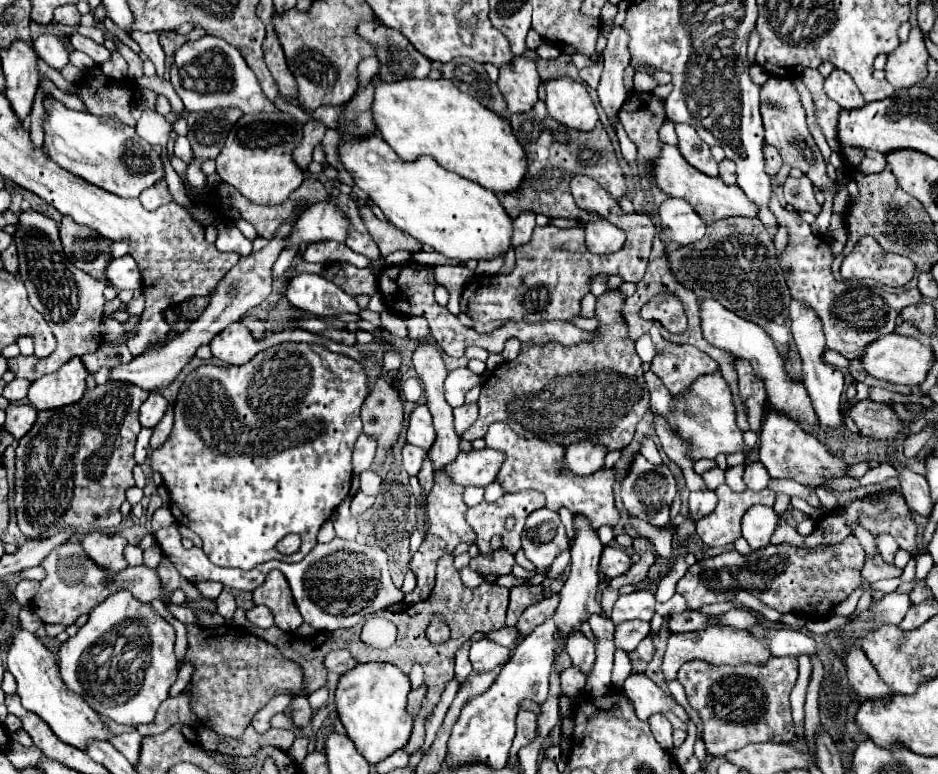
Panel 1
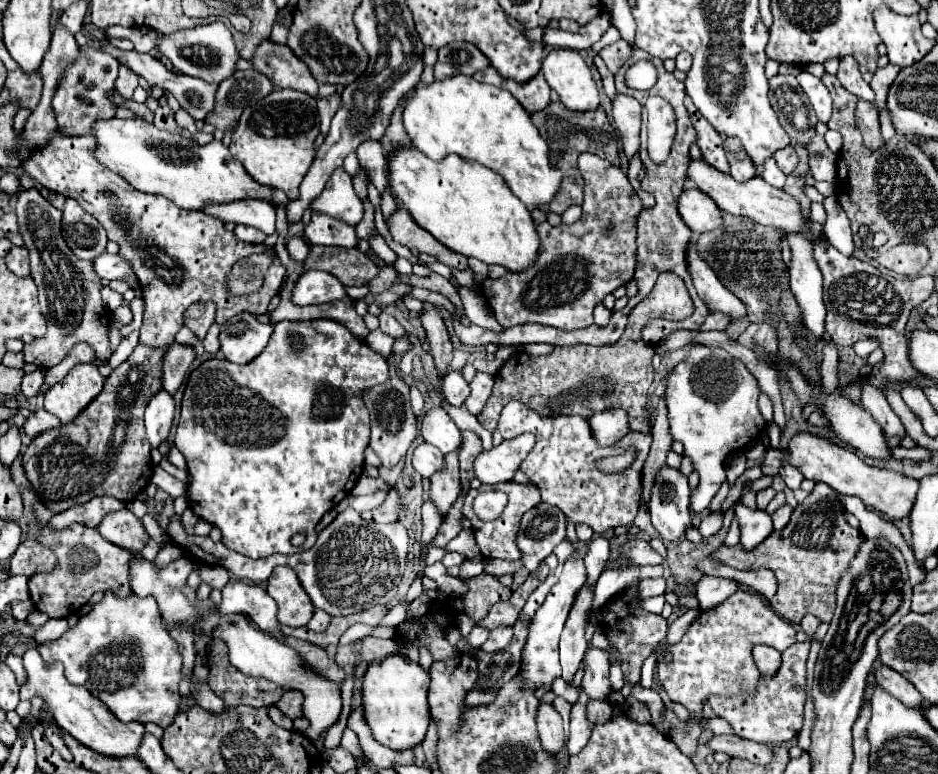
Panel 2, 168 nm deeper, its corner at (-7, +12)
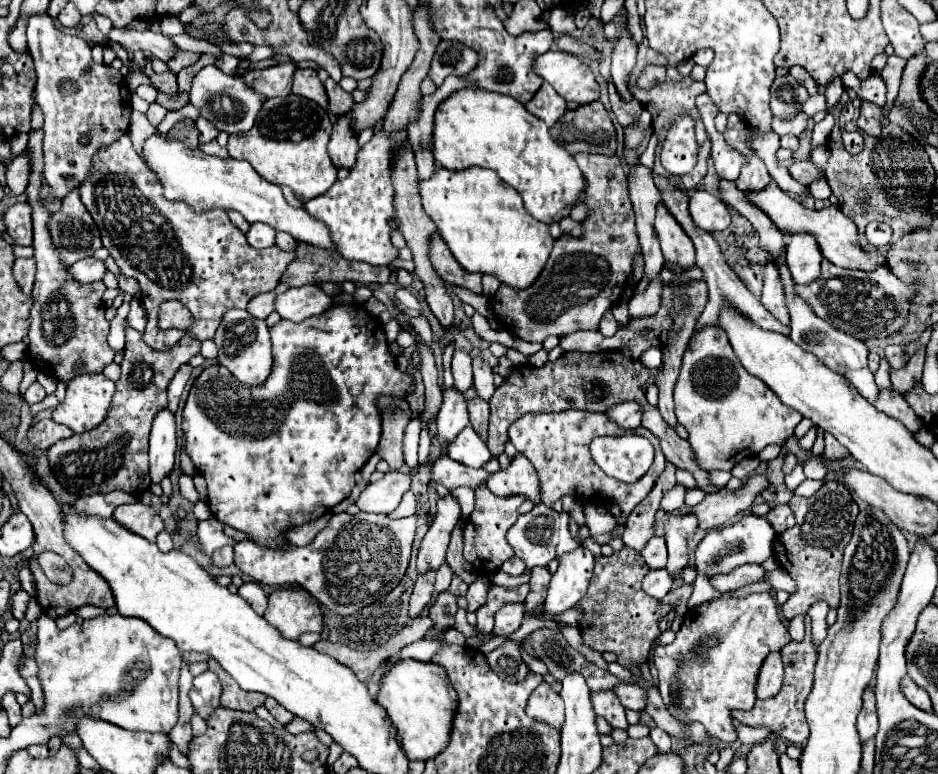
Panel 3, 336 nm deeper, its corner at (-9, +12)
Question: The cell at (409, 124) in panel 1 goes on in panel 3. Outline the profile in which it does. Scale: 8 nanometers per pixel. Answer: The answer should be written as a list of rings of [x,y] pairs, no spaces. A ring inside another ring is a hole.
[[[458,89],[450,93],[436,107],[432,141],[436,163],[446,169],[478,165],[496,171],[502,181],[522,195],[530,215],[546,225],[566,217],[584,191],[584,177],[574,157],[550,137],[542,119],[536,119],[508,95],[486,89]]]

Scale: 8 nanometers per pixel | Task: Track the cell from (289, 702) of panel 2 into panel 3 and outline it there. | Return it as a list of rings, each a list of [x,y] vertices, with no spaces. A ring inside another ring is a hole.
[[[268,697],[264,705],[266,705],[266,709],[276,717],[276,721],[280,721],[282,725],[288,725],[288,723],[294,719],[294,717],[288,713],[288,709],[282,707],[280,703],[276,703],[276,699],[272,699],[272,697]]]

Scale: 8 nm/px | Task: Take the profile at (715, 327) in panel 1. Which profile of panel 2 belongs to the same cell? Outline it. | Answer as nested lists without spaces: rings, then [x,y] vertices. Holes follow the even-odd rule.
[[[688,243],[686,263],[688,263],[690,277],[694,281],[694,287],[708,309],[722,311],[730,315],[734,321],[740,321],[746,317],[744,303],[736,295],[732,295],[732,291],[726,291],[726,287],[722,287],[720,279],[714,275],[714,271],[710,271],[706,261],[698,255],[698,249],[694,243]]]

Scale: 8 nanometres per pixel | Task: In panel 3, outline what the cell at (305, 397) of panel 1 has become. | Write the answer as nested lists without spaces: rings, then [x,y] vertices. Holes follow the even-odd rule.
[[[352,303],[346,307],[332,307],[330,311],[332,311],[330,318],[318,315],[306,318],[300,323],[282,319],[280,323],[270,327],[274,365],[272,365],[272,373],[268,375],[268,379],[262,385],[248,387],[248,385],[240,383],[226,367],[212,365],[212,367],[206,367],[194,381],[188,401],[184,405],[184,411],[182,411],[182,417],[184,417],[182,431],[186,437],[184,449],[186,449],[188,457],[192,459],[192,463],[196,465],[198,473],[202,473],[206,479],[206,485],[208,485],[208,501],[206,503],[210,507],[210,513],[224,525],[230,525],[230,527],[246,533],[252,543],[258,543],[264,549],[272,549],[272,547],[284,549],[288,545],[286,531],[316,521],[320,515],[330,511],[334,505],[338,505],[342,499],[346,499],[352,493],[352,489],[356,485],[356,481],[354,481],[356,471],[360,471],[364,467],[364,463],[374,455],[374,451],[378,447],[378,439],[380,439],[380,415],[376,411],[376,395],[382,395],[382,393],[406,395],[408,391],[412,391],[412,375],[398,371],[396,359],[388,351],[388,341],[386,341],[384,329],[382,329],[382,321],[378,317],[370,315],[364,309],[364,305],[360,305],[360,303]]]

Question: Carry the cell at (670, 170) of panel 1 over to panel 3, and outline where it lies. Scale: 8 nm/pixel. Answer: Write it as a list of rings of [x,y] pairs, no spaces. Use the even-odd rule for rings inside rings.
[[[774,181],[766,189],[762,189],[762,191],[748,191],[746,195],[748,195],[748,201],[752,205],[756,205],[760,211],[764,211],[782,233],[790,233],[790,235],[808,233],[808,235],[812,235],[818,241],[818,247],[820,247],[822,255],[826,259],[830,259],[832,263],[836,263],[838,267],[872,269],[872,267],[878,267],[878,265],[886,263],[880,253],[864,253],[860,249],[856,225],[848,217],[842,215],[838,205],[830,205],[830,207],[824,207],[820,211],[808,209],[800,201],[790,197],[786,191],[782,191]]]

